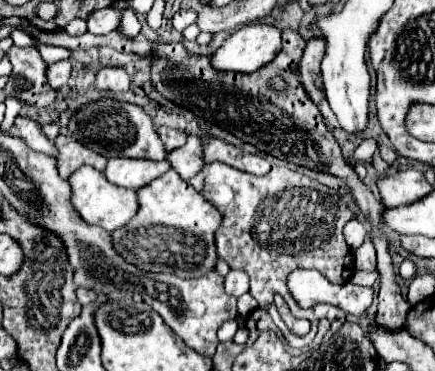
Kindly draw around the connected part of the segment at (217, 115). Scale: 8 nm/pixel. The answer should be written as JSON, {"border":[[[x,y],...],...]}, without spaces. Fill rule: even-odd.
{"border":[[[118,29],[110,31],[108,35],[84,33],[78,37],[68,37],[66,31],[54,31],[54,33],[36,31],[34,35],[46,45],[60,45],[70,51],[84,51],[90,47],[108,45],[116,51],[142,55],[152,61],[152,65],[150,65],[152,87],[160,95],[164,95],[168,101],[172,101],[174,105],[192,111],[194,115],[206,119],[212,125],[218,125],[220,129],[236,135],[238,139],[258,147],[260,151],[264,151],[272,157],[342,177],[350,185],[356,203],[360,205],[362,213],[366,215],[366,219],[372,227],[370,241],[376,247],[376,257],[378,257],[376,269],[380,273],[380,291],[378,291],[380,303],[378,303],[376,321],[388,329],[400,329],[404,325],[404,317],[406,317],[406,311],[410,309],[410,305],[406,299],[402,299],[402,293],[400,293],[400,287],[396,281],[396,271],[392,265],[392,257],[388,251],[388,237],[382,233],[384,207],[380,201],[374,199],[374,195],[358,179],[352,165],[340,155],[340,147],[338,147],[336,139],[332,137],[332,133],[328,131],[318,107],[306,95],[306,89],[300,81],[300,69],[298,69],[306,41],[296,31],[282,33],[282,51],[274,57],[274,61],[260,67],[256,73],[218,71],[212,67],[212,59],[208,55],[188,53],[182,43],[152,43],[144,35],[136,35],[134,39],[128,39]],[[270,75],[282,75],[288,81],[286,95],[274,95],[274,91],[266,91],[266,79],[270,79]]]}

